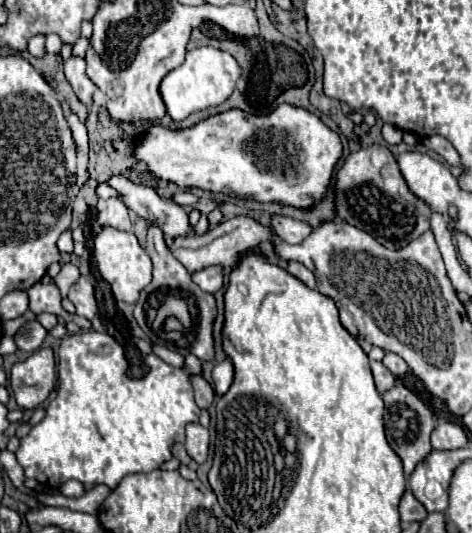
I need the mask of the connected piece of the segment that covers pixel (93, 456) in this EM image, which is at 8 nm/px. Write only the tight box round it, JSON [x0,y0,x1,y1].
[16,332,202,488]

